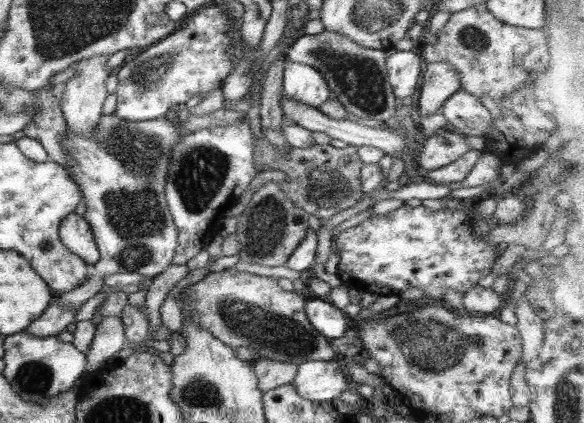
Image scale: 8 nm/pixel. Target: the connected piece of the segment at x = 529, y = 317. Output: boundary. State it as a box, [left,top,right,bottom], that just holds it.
[514,296,545,364]

